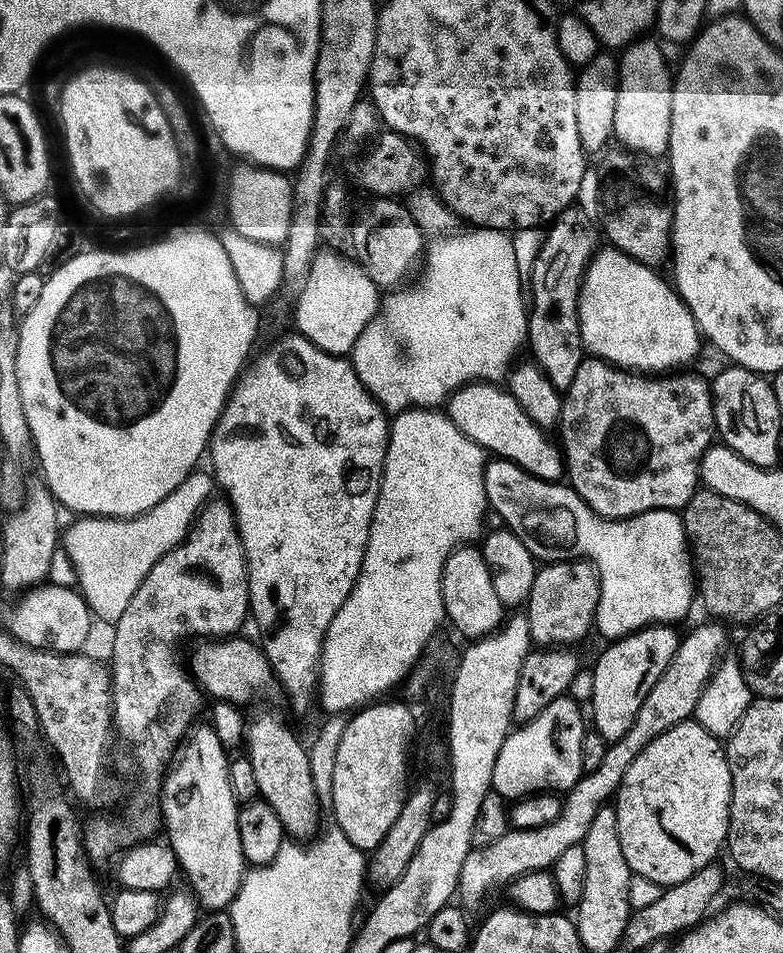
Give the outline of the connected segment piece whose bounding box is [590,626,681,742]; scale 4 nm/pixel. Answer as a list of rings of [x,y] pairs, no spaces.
[[[653,626],[642,628],[638,632],[632,632],[629,636],[622,636],[618,640],[613,640],[607,645],[608,649],[596,660],[596,665],[592,668],[592,716],[590,712],[590,724],[603,740],[609,742],[622,738],[626,730],[634,722],[638,710],[642,710],[642,702],[646,702],[646,694],[654,690],[654,682],[666,670],[666,666],[671,662],[672,655],[676,653],[676,648],[681,642],[681,637],[676,636],[677,629],[672,626]]]

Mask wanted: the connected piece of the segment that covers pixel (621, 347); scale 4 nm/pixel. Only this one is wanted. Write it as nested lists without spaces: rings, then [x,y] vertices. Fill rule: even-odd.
[[[604,246],[597,251],[584,271],[584,279],[580,281],[580,333],[584,343],[584,351],[589,357],[605,360],[621,370],[633,374],[668,374],[680,370],[700,352],[702,333],[696,327],[696,319],[685,306],[675,287],[667,279],[664,280],[655,268],[648,268],[637,260],[630,259],[617,248]]]

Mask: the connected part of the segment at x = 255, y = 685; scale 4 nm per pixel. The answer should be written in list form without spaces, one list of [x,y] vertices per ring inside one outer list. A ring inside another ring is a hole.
[[[237,634],[215,642],[202,642],[192,652],[191,675],[207,695],[209,692],[213,696],[213,701],[245,706],[255,698],[256,692],[268,692],[272,687],[277,687],[278,681],[263,647],[259,643],[251,644],[242,637],[243,635]]]

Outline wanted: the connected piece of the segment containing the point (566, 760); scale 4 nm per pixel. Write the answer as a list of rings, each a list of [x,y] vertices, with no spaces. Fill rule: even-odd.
[[[567,695],[560,696],[550,702],[538,718],[508,733],[502,742],[502,750],[498,750],[498,762],[494,762],[493,792],[505,798],[564,794],[580,781],[586,716],[580,713],[574,701],[568,699]]]

